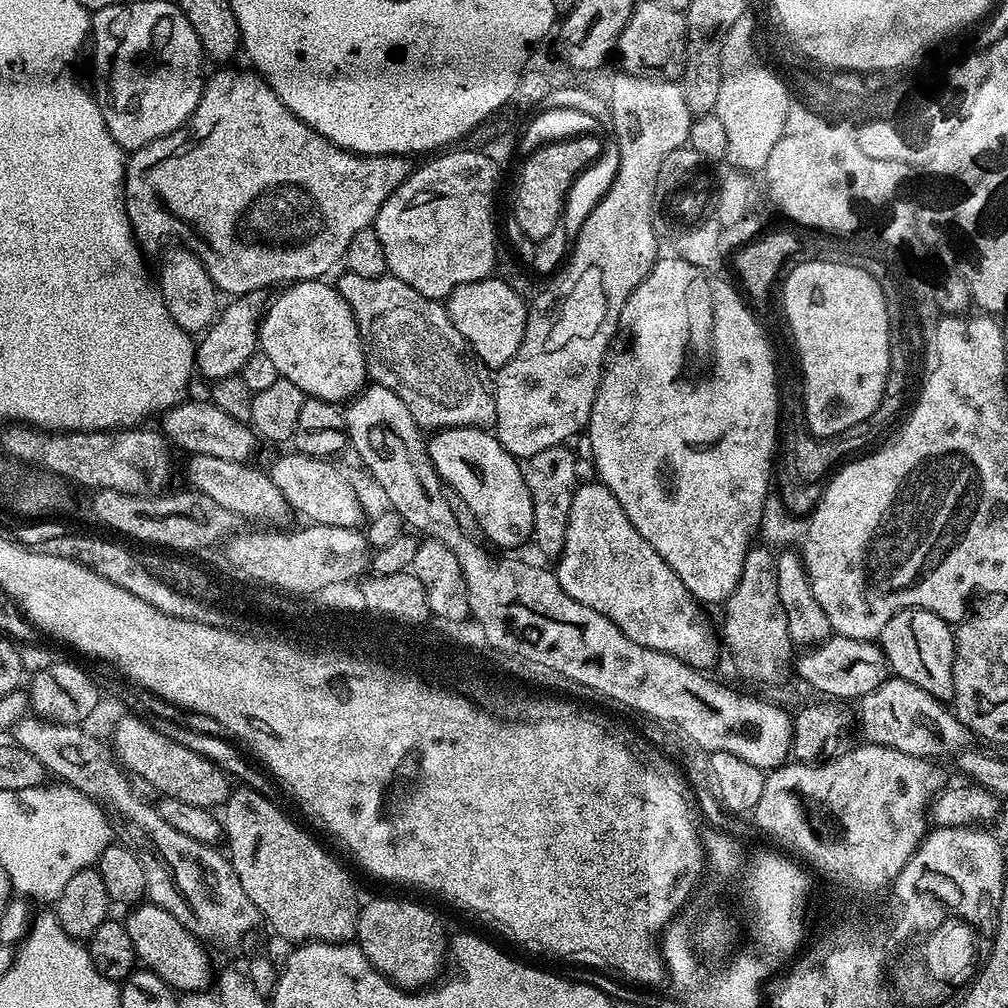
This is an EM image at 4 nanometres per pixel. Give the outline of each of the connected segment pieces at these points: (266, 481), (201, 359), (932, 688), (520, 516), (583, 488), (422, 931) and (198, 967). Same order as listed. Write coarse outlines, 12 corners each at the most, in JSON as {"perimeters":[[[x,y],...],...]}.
{"perimeters":[[[191,455],[186,476],[218,506],[280,526],[291,508],[267,471]],[[261,291],[229,299],[199,337],[208,382],[240,374],[258,351]],[[903,608],[878,647],[897,677],[952,700],[956,638],[930,610]],[[483,428],[433,431],[428,457],[489,545],[531,537],[521,461]],[[599,482],[573,491],[570,598],[697,670],[722,644]],[[372,900],[354,940],[399,988],[446,968],[444,928],[412,900]],[[151,902],[123,924],[136,959],[177,993],[214,969],[197,936]]]}

